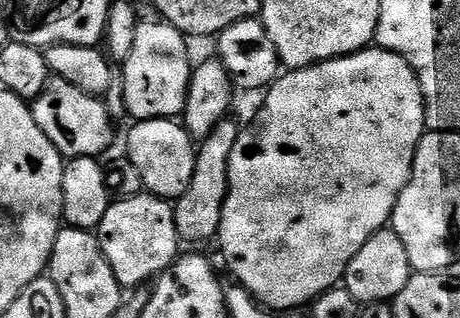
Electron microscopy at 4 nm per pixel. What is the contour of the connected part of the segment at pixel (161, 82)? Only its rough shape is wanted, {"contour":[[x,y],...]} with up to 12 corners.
{"contour":[[140,22],[121,63],[135,121],[182,116],[193,59],[172,23]]}

